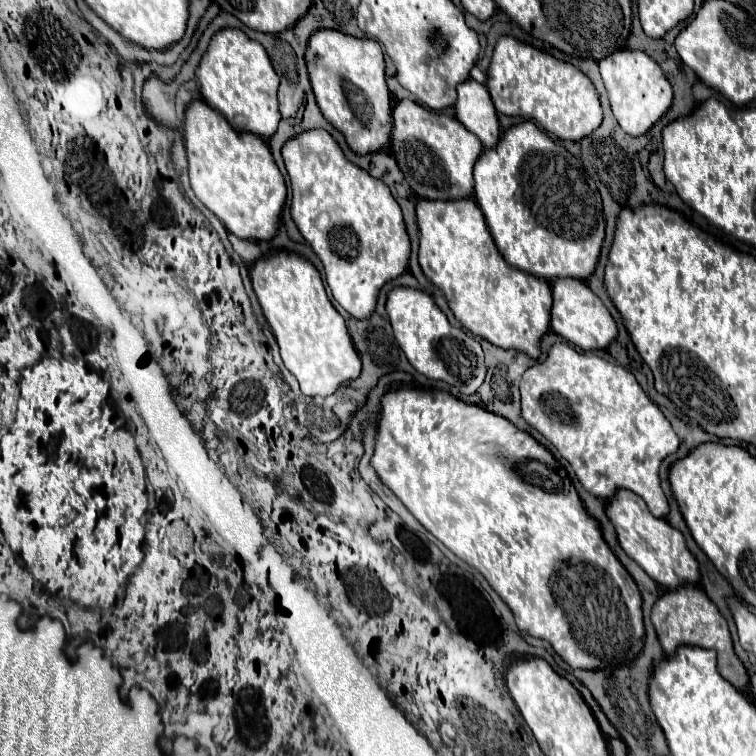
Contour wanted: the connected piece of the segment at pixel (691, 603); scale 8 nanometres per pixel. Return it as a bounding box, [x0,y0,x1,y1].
[651,584,749,690]

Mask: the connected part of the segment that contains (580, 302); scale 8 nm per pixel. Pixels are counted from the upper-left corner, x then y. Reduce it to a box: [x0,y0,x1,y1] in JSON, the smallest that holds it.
[551,278,617,352]

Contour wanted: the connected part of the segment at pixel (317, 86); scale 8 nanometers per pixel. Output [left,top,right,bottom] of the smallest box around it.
[305,30,391,154]

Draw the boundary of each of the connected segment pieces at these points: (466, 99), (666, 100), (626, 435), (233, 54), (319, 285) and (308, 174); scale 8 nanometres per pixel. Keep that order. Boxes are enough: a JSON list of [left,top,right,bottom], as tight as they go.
[[455,80,499,148],[599,50,673,136],[521,344,679,518],[197,28,281,138],[251,250,361,396],[283,130,411,318]]

